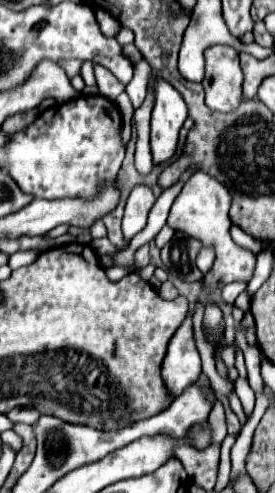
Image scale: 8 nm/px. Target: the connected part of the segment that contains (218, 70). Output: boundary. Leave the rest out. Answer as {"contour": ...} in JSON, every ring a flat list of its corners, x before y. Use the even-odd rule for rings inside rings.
{"contour":[[210,46,206,50,206,76,202,80,208,108,216,112,232,112,242,100,242,70,238,52,232,46]]}

